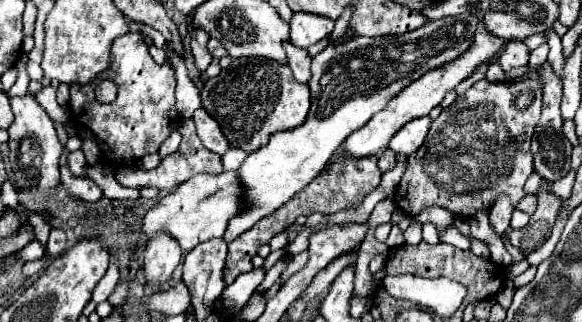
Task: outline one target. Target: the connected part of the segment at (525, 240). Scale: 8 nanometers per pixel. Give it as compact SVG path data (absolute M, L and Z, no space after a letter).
M541 180L541 186L537 190L537 208L531 215L529 223L525 228L519 228L519 230L507 230L505 234L509 236L509 242L519 248L523 254L529 254L531 250L535 250L537 246L541 246L549 234L551 234L551 228L555 224L555 218L559 214L559 208L561 208L561 198L551 194L549 190L549 180Z

